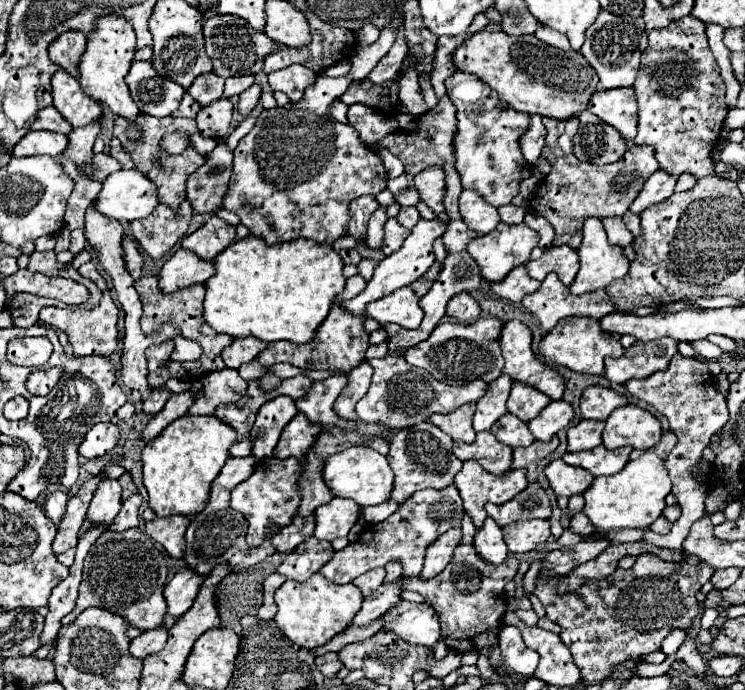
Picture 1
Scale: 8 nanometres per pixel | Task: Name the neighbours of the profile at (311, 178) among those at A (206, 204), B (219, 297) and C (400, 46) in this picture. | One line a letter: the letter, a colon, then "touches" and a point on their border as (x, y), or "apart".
A: touches (229, 178)
B: touches (289, 240)
C: touches (386, 53)

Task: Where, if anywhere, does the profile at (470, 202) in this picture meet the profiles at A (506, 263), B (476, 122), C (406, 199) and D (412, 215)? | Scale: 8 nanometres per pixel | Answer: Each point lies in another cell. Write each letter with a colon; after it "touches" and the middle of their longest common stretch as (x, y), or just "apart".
A: touches (490, 231)
B: touches (482, 197)
C: apart
D: apart

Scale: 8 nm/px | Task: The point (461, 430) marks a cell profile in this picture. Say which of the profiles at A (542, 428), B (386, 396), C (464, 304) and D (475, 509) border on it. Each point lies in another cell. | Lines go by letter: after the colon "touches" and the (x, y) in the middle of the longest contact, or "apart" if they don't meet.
A: apart
B: touches (451, 410)
C: apart
D: apart

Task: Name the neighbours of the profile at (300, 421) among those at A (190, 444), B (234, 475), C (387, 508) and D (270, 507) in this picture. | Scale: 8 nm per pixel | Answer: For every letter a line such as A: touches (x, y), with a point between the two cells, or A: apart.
A: apart
B: apart
C: apart
D: touches (287, 458)

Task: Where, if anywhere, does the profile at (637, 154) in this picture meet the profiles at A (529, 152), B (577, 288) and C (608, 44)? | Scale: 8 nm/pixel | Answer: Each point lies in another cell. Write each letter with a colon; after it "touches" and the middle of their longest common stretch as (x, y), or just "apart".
A: touches (545, 134)
B: touches (582, 227)
C: apart

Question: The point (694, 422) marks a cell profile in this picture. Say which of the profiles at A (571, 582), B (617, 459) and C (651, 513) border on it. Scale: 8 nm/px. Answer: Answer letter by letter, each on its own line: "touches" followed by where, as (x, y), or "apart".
A: touches (661, 547)
B: apart
C: touches (668, 475)

